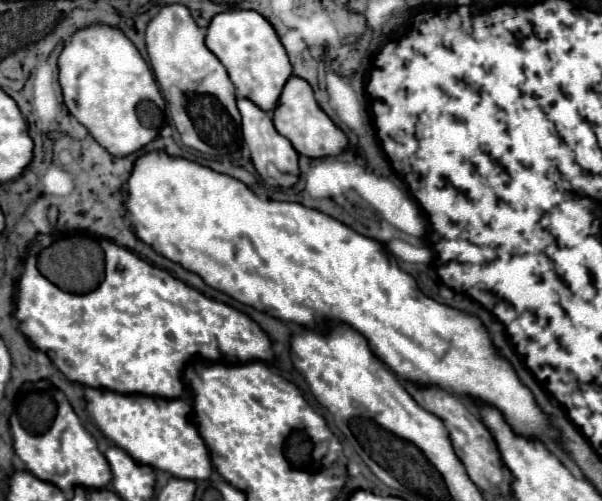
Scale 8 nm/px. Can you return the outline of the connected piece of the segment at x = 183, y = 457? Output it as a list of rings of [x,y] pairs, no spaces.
[[[85,388],[85,400],[87,400],[87,412],[95,420],[95,424],[101,428],[101,432],[115,442],[115,446],[129,452],[137,462],[149,464],[157,470],[169,472],[177,478],[187,480],[205,480],[211,474],[211,460],[207,446],[203,438],[197,432],[197,426],[193,424],[193,408],[183,398],[159,398],[159,396],[145,396],[145,394],[117,394],[101,388]]]

